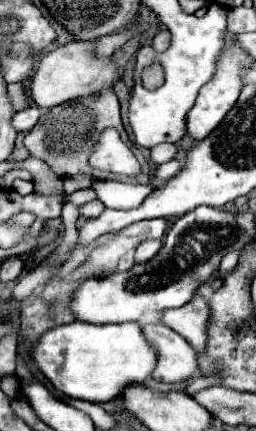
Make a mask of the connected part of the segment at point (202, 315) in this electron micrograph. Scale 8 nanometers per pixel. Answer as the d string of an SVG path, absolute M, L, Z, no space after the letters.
M195 289L195 295L189 303L185 303L179 309L165 311L161 317L161 323L183 335L195 351L205 349L205 339L207 339L207 319L209 319L209 307L207 301L203 299L201 291Z

